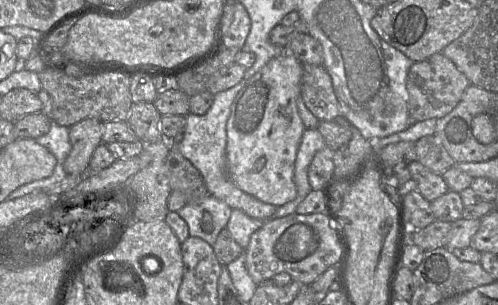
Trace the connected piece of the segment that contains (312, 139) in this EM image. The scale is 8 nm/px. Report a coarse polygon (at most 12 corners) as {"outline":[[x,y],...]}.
{"outline":[[317,129],[303,133],[295,160],[296,198],[277,208],[269,219],[296,213],[313,190],[308,170],[326,148]]}

